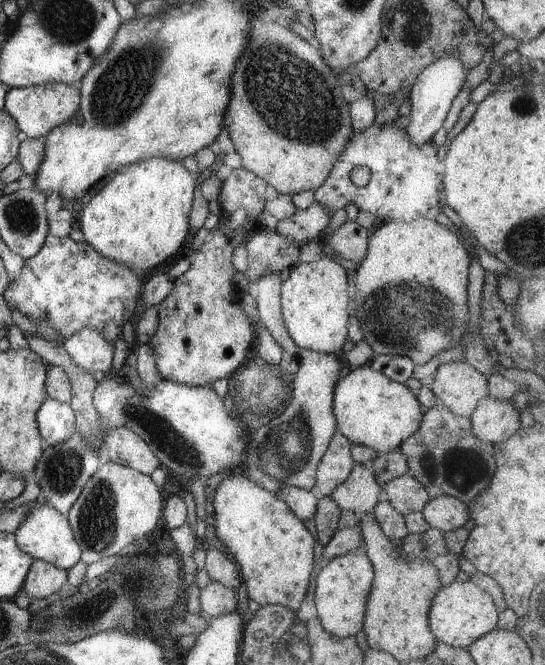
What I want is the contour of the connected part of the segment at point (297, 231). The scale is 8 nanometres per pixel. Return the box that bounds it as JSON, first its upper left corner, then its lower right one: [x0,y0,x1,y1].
[275,202,331,245]

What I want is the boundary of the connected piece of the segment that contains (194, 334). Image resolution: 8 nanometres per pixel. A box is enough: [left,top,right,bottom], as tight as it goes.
[149,222,252,386]

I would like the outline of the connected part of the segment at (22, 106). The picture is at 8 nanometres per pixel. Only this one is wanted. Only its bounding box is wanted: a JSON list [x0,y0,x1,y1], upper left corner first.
[3,83,81,139]

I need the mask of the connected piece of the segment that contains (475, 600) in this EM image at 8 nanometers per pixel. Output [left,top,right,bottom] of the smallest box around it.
[429,580,500,649]

